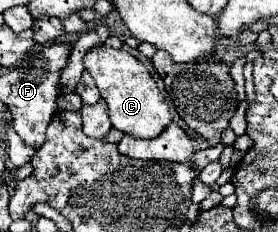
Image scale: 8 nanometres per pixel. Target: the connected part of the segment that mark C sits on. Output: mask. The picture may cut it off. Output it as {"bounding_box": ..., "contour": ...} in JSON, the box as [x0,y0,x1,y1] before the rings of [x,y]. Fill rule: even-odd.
{"bounding_box":[83,45,171,139],"contour":[[[97,45],[95,49],[85,53],[83,65],[93,75],[97,89],[107,103],[109,121],[115,129],[137,139],[153,139],[161,133],[161,129],[165,129],[165,125],[171,123],[169,105],[161,95],[157,81],[147,71],[147,67],[125,49],[117,51],[105,45]]]}

